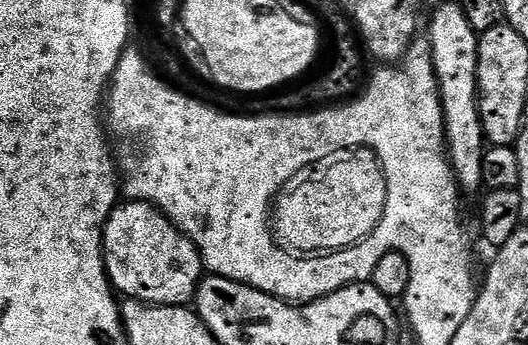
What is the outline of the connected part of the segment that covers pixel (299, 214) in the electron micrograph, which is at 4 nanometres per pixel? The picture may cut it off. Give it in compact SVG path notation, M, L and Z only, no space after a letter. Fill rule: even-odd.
M331 151L307 163L305 185L285 197L277 211L275 237L283 247L283 257L289 249L313 249L317 255L341 255L345 243L351 245L369 240L369 235L373 235L381 223L387 202L387 176L383 174L379 160L371 159L371 156L365 151Z

